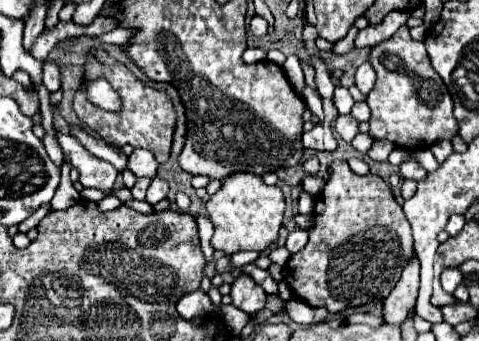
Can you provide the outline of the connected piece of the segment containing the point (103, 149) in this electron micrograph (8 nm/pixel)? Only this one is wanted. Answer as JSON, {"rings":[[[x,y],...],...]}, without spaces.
{"rings":[[[70,127],[70,135],[74,137],[78,137],[78,141],[82,141],[82,145],[86,145],[86,149],[92,149],[92,153],[96,155],[96,157],[100,157],[100,159],[104,159],[104,161],[108,161],[108,163],[112,163],[120,173],[122,171],[126,171],[128,169],[128,157],[122,153],[122,149],[118,149],[118,147],[112,147],[112,145],[108,145],[106,141],[98,141],[98,139],[94,139],[92,135],[88,135],[84,129],[80,129],[80,127]]]}

